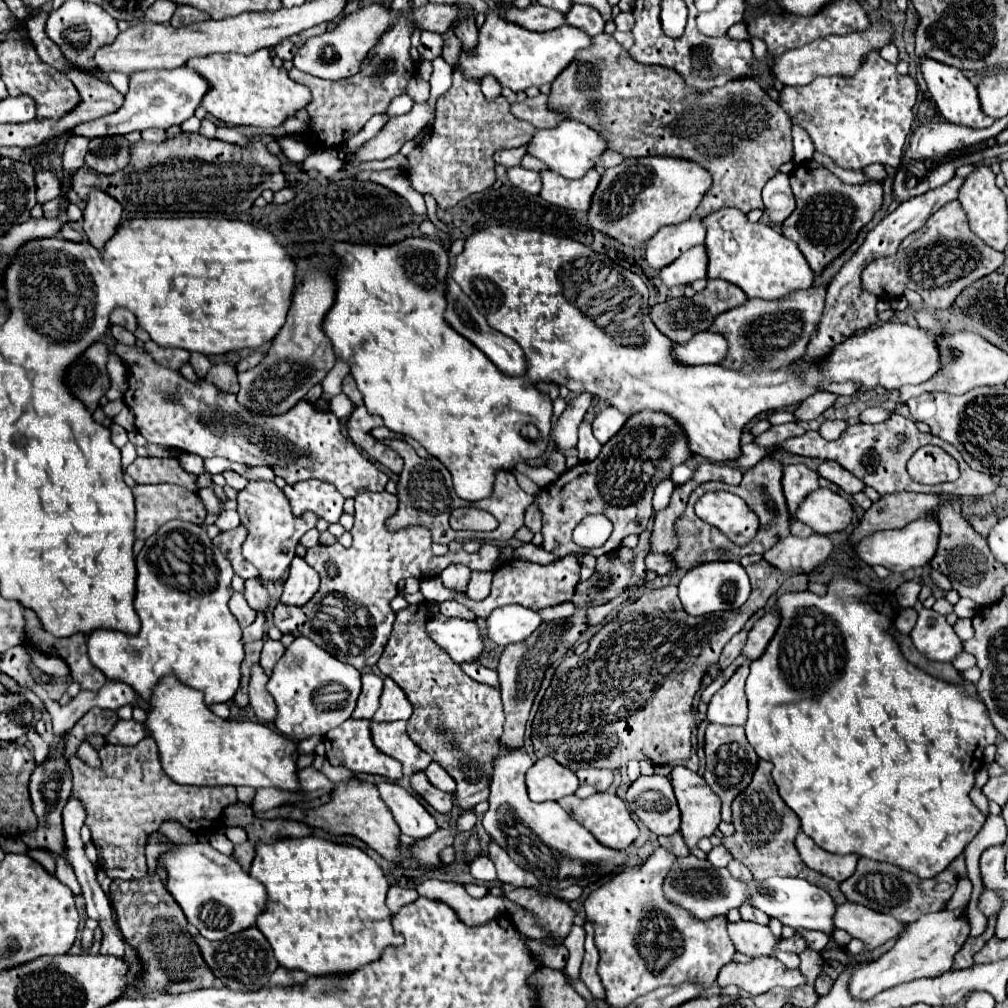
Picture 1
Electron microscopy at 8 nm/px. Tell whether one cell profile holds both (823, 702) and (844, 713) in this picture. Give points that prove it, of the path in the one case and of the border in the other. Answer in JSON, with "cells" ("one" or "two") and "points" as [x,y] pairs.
{"cells":"one","points":[[833,709]]}

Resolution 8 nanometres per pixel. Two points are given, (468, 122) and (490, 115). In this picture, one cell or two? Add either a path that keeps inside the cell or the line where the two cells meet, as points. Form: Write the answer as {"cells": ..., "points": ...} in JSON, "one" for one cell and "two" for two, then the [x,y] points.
{"cells":"one","points":[[479,120]]}

